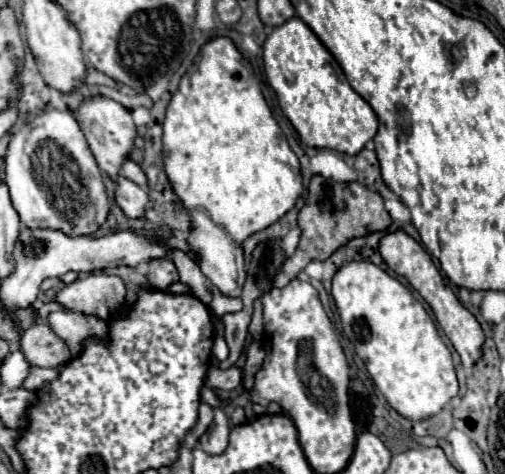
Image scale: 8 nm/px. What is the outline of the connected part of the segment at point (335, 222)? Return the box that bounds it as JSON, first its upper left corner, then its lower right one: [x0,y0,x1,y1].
[273,175,391,287]

